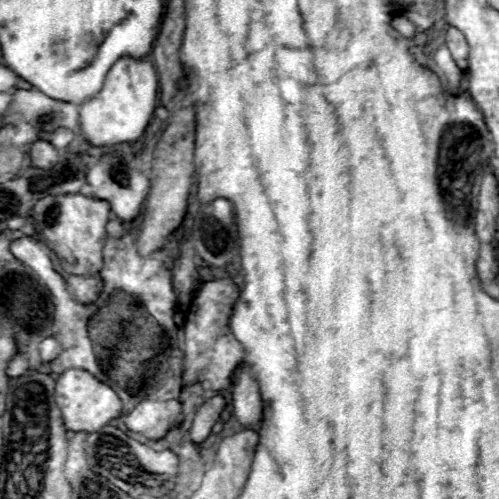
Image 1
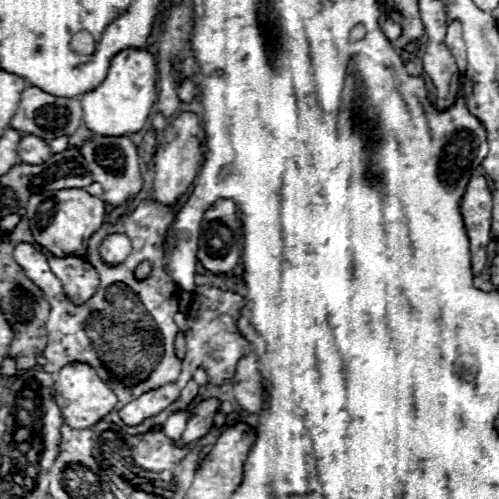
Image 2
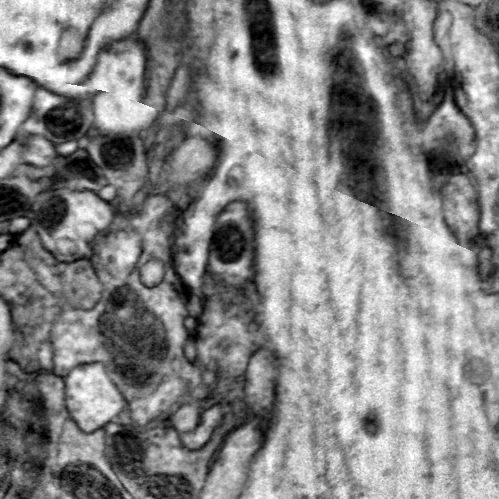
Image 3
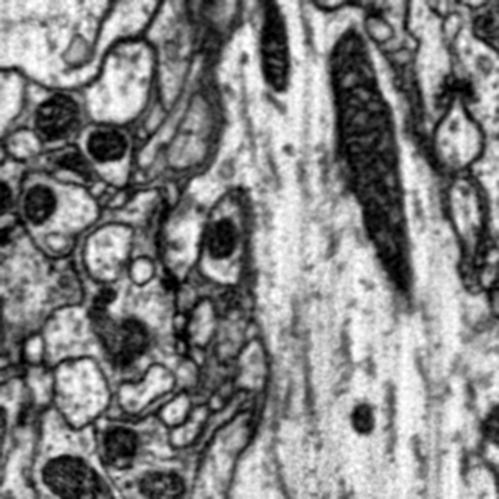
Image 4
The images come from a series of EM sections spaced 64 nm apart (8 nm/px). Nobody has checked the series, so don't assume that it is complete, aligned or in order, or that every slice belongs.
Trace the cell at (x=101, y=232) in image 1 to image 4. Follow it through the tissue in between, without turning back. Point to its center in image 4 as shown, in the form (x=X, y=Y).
(x=47, y=207)

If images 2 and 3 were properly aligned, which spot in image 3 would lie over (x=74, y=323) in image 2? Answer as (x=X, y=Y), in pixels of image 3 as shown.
(x=84, y=327)

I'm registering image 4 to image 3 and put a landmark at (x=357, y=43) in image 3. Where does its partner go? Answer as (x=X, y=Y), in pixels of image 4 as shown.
(x=367, y=47)

